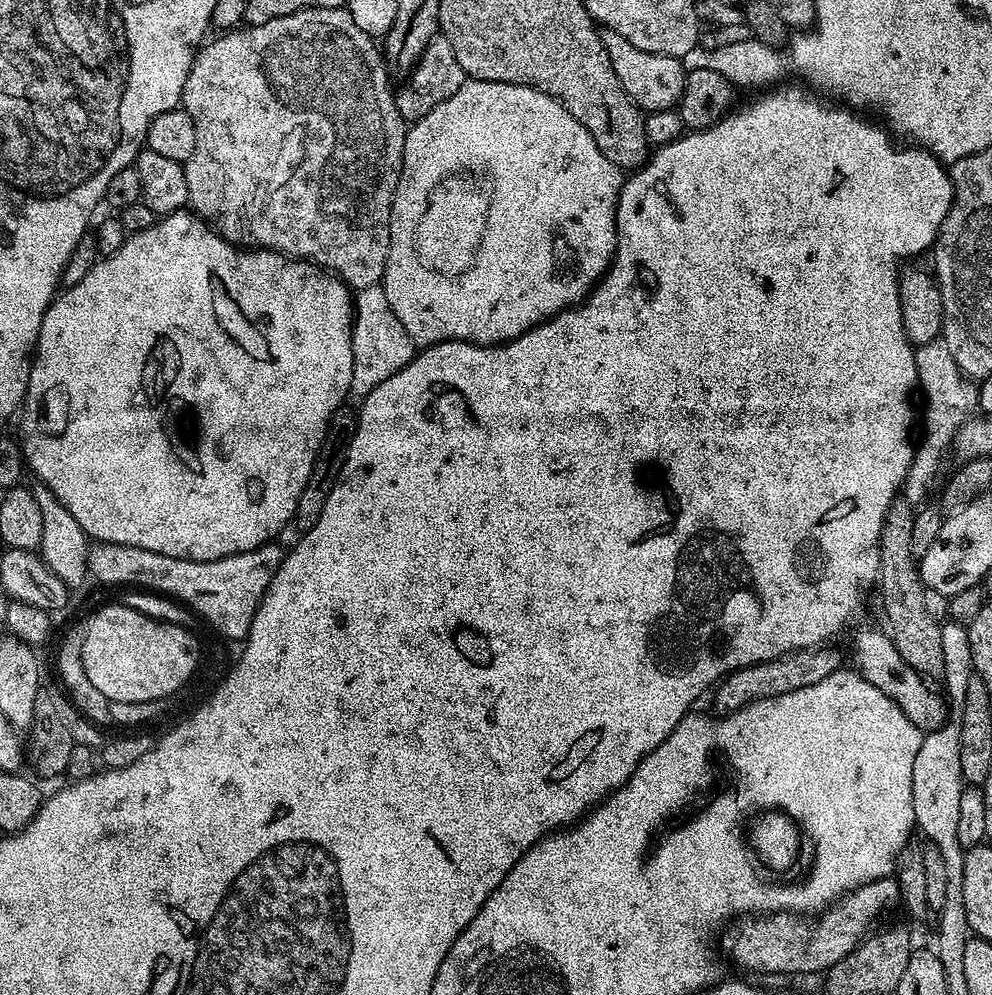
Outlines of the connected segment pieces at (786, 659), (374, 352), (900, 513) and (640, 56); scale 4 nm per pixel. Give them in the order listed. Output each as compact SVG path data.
M803 648L801 652L787 652L786 655L779 656L771 662L737 668L719 681L715 689L717 713L736 712L740 708L745 708L747 704L790 694L790 690L802 690L802 686L814 686L814 682L822 682L822 678L834 674L841 667L840 660L834 653L824 651L828 650Z
M380 284L359 289L354 296L354 315L352 317L352 353L354 354L354 370L352 371L351 395L363 398L374 390L374 386L382 386L386 378L398 374L416 357L417 344L406 334L406 326L398 322L398 314L390 310L390 302L386 302L386 290Z
M901 494L893 500L880 535L880 604L884 607L884 620L888 623L887 635L892 637L892 644L904 660L904 665L917 676L940 678L943 674L942 624L926 610L925 586L920 580L918 557L912 550L913 534L914 506Z
M600 28L599 33L602 46L606 46L606 54L610 54L614 74L618 74L618 82L622 82L626 94L635 102L637 108L649 113L679 105L686 69L677 57L638 50L638 46L626 42L622 34L614 34L614 30L609 28Z

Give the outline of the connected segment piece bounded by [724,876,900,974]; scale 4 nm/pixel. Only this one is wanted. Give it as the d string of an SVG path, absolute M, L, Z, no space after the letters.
M884 876L869 884L863 884L855 891L836 901L831 908L819 913L815 918L808 919L800 914L760 914L755 918L744 918L739 921L736 932L725 938L724 944L736 964L742 964L752 972L820 972L827 973L846 954L850 954L861 944L865 936L873 931L876 919L887 908L900 904L900 887L892 876Z

